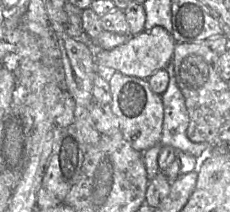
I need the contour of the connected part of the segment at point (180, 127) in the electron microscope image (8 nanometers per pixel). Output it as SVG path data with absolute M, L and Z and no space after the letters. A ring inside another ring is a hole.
M173 60L170 61L165 70L169 75L169 83L166 91L161 96L164 119L160 144L162 146L172 146L178 152L192 155L201 164L213 147L205 142L194 143L189 140L187 136L189 115L184 96L176 83Z

